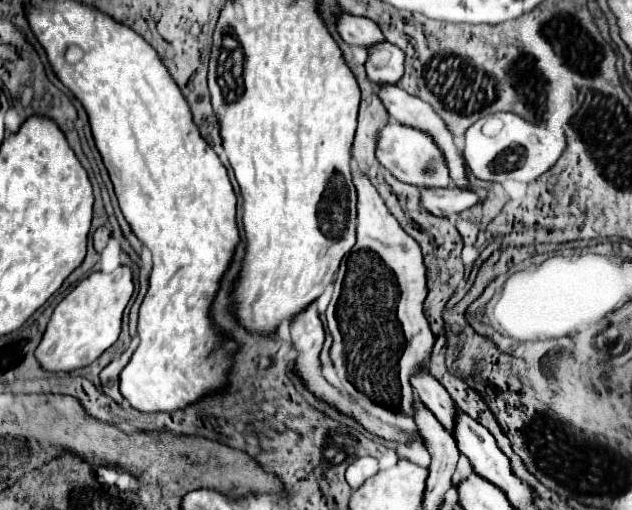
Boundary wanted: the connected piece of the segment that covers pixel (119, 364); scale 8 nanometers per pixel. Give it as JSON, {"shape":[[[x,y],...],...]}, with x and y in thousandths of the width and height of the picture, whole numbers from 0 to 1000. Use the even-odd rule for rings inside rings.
{"shape":[[[210,678],[201,682],[201,686],[198,686],[195,694],[188,694],[185,702],[179,702],[179,706],[160,725],[160,733],[157,733],[163,769],[166,769],[169,776],[176,776],[182,788],[195,788],[195,776],[191,776],[191,769],[188,769],[188,729],[201,718],[207,694],[210,694]]]}

